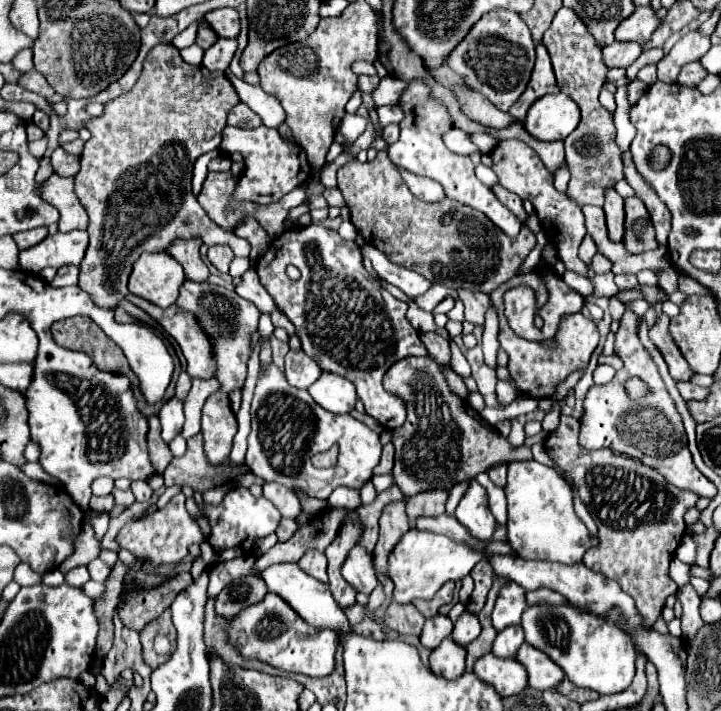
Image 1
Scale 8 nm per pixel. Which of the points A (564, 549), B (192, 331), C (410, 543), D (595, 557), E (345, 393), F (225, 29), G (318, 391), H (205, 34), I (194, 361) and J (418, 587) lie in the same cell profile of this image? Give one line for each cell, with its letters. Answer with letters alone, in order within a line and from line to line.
A
B I
C J
D
E G
F
H

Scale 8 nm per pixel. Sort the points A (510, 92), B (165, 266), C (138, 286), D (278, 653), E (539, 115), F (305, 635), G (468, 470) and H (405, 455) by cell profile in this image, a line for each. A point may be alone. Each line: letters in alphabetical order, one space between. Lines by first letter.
A
B C
D F
E
G H

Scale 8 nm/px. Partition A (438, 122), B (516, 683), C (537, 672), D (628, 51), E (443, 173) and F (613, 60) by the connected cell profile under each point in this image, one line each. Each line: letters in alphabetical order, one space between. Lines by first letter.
A E
B
C
D F

